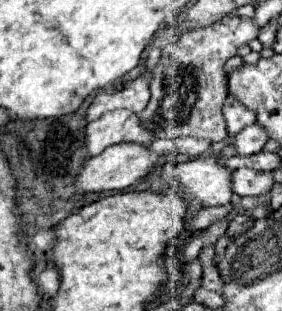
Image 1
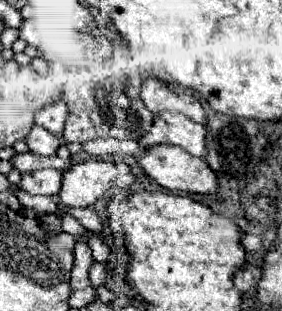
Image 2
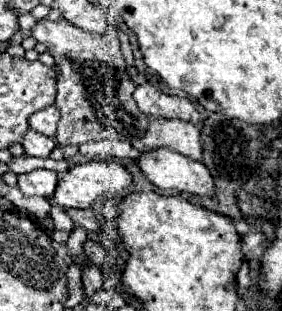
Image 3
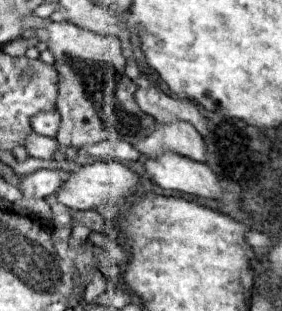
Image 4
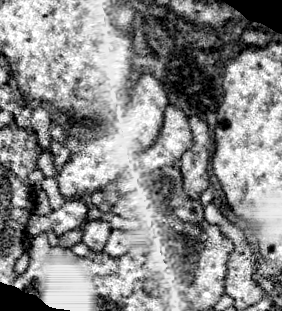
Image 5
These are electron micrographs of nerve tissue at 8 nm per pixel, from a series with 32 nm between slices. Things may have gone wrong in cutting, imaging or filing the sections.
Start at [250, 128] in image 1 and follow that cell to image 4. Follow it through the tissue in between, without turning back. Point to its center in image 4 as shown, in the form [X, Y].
[39, 147]

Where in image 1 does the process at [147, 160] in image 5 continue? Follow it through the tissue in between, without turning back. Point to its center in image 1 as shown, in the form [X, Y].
[124, 125]

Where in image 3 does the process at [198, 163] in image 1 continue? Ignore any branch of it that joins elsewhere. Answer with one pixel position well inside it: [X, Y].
[84, 183]

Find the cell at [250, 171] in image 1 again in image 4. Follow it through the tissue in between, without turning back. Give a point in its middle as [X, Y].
[42, 184]

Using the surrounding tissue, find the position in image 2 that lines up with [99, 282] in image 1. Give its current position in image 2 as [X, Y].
[190, 282]

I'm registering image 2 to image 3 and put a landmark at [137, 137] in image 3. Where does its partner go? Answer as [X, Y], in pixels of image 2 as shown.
[145, 137]

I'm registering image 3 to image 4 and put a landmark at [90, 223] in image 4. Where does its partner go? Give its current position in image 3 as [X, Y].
[90, 223]

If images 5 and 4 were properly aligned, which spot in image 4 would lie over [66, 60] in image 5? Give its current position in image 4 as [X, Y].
[180, 261]

